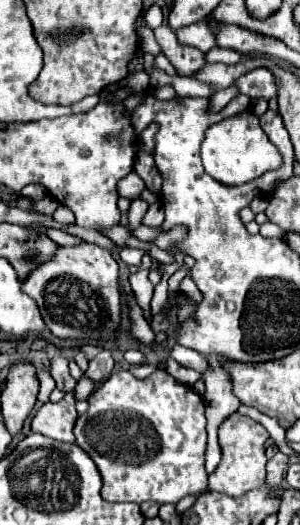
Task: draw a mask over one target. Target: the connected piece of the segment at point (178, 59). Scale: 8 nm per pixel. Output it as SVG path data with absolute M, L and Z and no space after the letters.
M157 28L153 30L157 42L163 48L163 54L167 56L167 60L173 64L173 68L177 70L177 74L185 77L197 74L197 70L201 70L201 66L205 66L205 54L194 47L181 46L177 42L177 36L171 28Z

